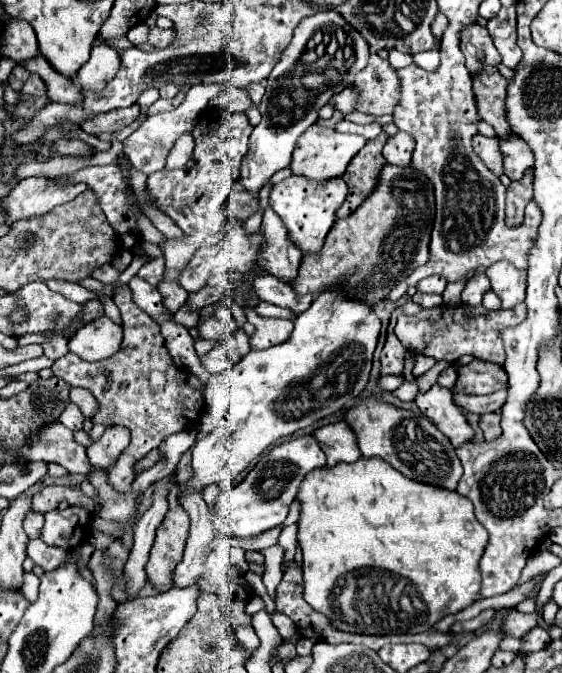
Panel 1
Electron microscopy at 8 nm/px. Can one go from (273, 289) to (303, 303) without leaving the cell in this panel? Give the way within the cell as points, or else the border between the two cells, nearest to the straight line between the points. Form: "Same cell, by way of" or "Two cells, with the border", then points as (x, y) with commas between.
Same cell, by way of (285, 300), (299, 308)

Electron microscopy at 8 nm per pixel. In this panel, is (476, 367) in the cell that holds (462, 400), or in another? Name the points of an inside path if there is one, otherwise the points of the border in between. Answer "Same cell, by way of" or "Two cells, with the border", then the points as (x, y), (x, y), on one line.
Two cells, with the border (453, 394), (463, 393), (466, 395), (487, 395), (508, 388)

